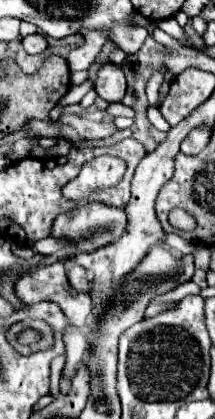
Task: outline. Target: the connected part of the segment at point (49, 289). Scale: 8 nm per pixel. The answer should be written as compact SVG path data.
M54 263L18 279L16 295L22 303L34 305L40 301L52 301L60 305L70 325L82 327L86 317L92 313L92 299L88 293L78 293L66 277L64 265Z

